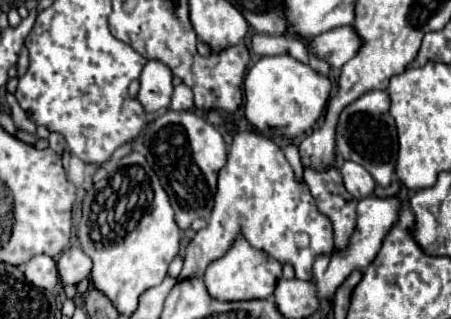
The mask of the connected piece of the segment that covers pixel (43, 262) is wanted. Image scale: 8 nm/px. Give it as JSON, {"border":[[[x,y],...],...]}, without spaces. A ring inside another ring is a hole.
{"border":[[[35,255],[25,265],[25,279],[39,289],[53,289],[57,285],[57,265],[49,255]]]}

